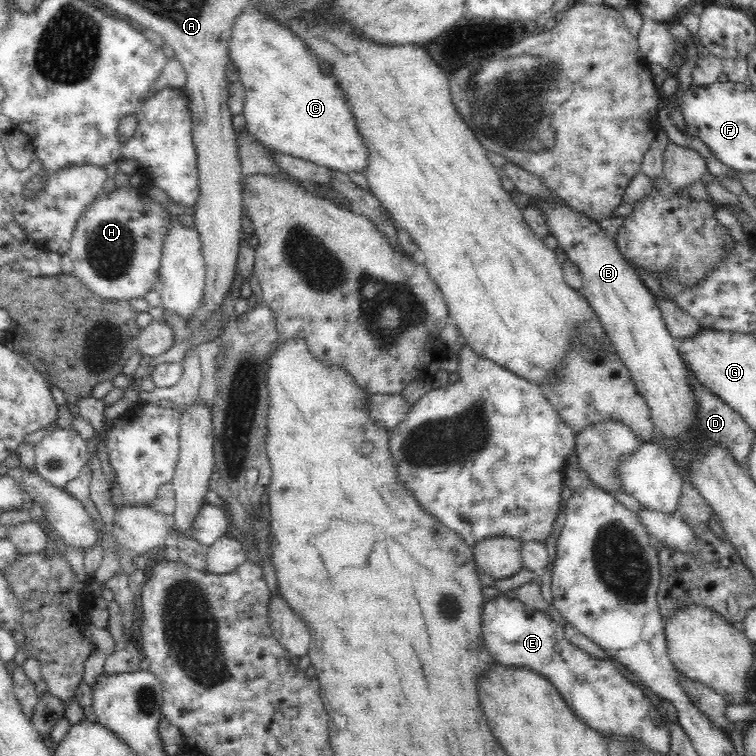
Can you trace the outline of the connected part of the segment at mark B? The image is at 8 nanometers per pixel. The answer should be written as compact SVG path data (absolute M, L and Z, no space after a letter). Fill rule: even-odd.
M536 199L533 206L544 213L546 225L548 225L551 234L558 239L559 247L566 253L568 259L580 269L583 278L580 293L585 296L589 306L600 320L607 338L620 357L620 361L628 367L638 393L646 399L646 405L648 405L650 417L652 417L652 425L654 425L652 442L659 444L664 437L676 439L676 441L693 441L695 433L693 432L695 429L693 422L695 421L697 402L688 382L686 364L682 361L676 346L677 341L666 328L654 294L644 285L634 266L623 258L615 240L604 233L604 229L600 227L597 220L573 210L561 199L556 199L556 202L543 202L542 199Z

